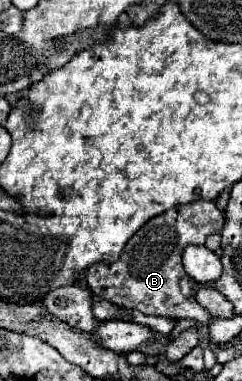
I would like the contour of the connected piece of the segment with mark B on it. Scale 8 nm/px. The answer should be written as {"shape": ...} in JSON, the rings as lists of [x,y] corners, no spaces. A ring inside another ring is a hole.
{"shape":[[[190,202],[188,206],[174,206],[160,216],[154,216],[142,226],[130,242],[126,242],[120,258],[112,264],[100,262],[86,270],[88,288],[118,306],[138,310],[152,316],[192,318],[200,324],[210,324],[210,314],[196,302],[194,290],[200,286],[182,268],[182,250],[188,244],[204,244],[204,240],[222,230],[224,214],[214,202]]]}

